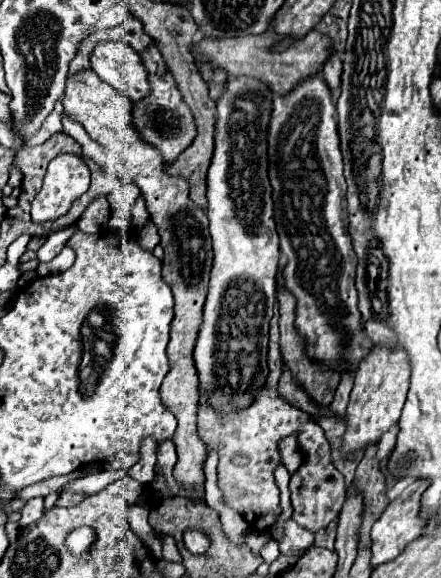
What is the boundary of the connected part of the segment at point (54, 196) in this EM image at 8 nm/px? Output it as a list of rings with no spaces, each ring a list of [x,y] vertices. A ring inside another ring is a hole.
[[[58,155],[50,161],[44,185],[32,201],[32,219],[56,219],[64,215],[72,201],[87,191],[90,171],[86,163],[76,155]]]

